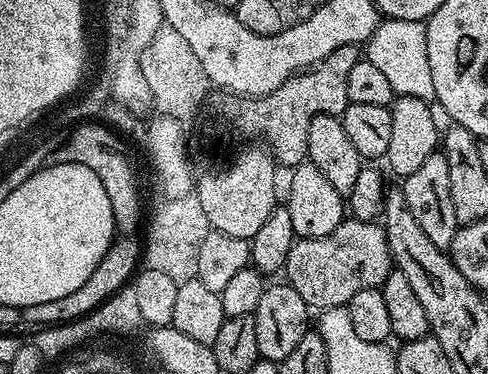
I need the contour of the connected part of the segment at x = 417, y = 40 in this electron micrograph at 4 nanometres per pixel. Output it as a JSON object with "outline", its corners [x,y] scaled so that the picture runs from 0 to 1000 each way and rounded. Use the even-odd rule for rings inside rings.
{"outline":[[[785,51],[775,75],[762,91],[762,102],[746,120],[746,150],[773,176],[803,219],[803,241],[816,257],[842,257],[881,273],[889,267],[889,233],[885,230],[885,184],[877,176],[877,102],[873,99],[873,70],[861,53],[803,53]]]}

